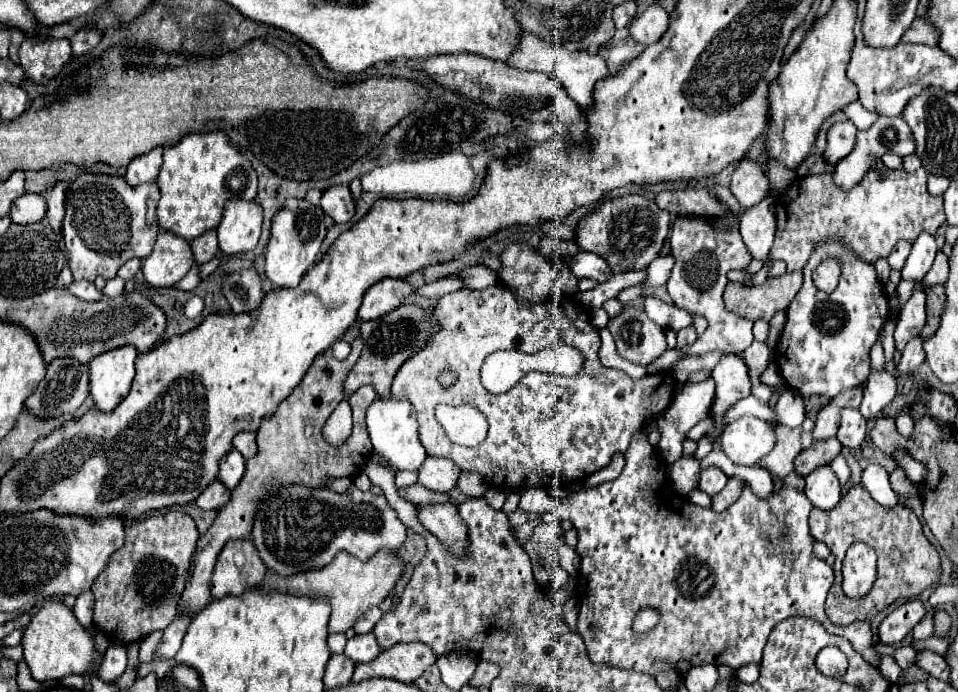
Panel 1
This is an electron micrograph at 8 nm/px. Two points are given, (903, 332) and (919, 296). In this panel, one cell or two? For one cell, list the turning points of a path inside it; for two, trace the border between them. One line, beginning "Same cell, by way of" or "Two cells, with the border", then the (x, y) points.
Same cell, by way of (904, 323), (908, 313)

